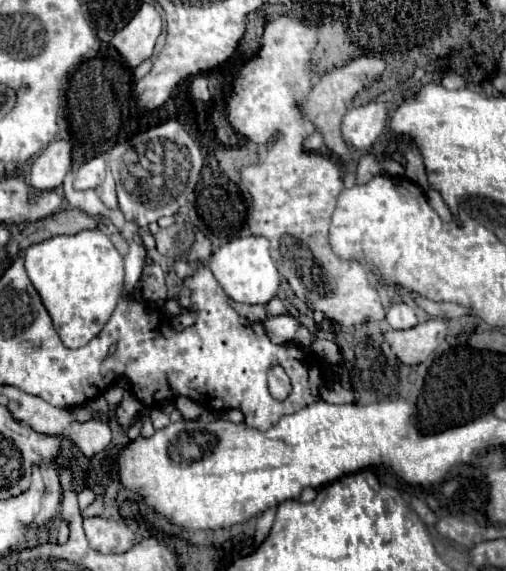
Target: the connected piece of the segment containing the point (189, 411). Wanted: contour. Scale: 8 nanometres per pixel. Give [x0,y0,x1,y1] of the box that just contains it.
[175,397,203,419]

